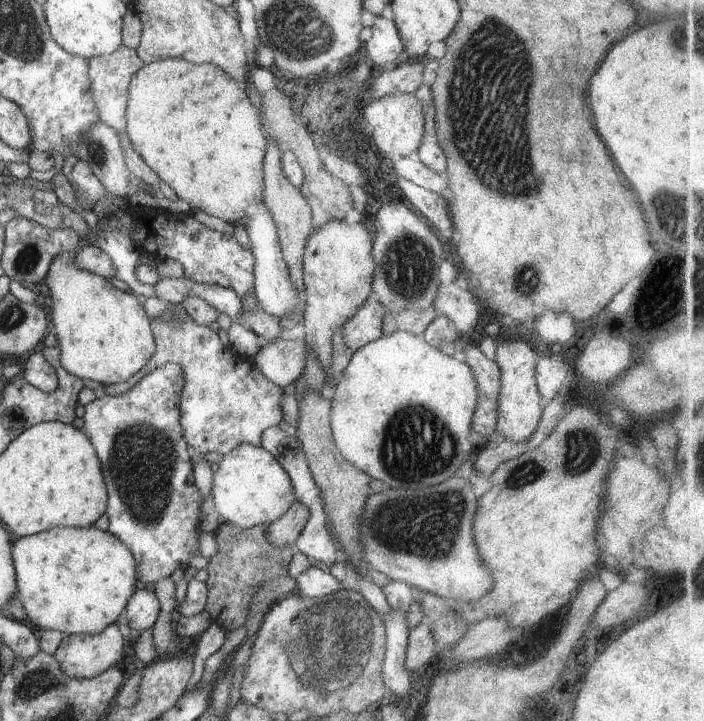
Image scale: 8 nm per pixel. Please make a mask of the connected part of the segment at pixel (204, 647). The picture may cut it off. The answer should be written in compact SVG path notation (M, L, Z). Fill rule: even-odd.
M213 623L202 635L199 640L193 644L194 670L190 682L188 682L187 690L197 686L202 678L205 669L205 663L211 654L218 651L225 641L226 631L222 626Z

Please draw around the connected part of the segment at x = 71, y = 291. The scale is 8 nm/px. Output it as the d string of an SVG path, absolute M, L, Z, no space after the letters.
M78 246L74 251L58 254L52 260L46 284L50 288L50 318L54 326L54 334L58 339L58 348L61 351L61 364L69 374L83 380L92 380L100 384L112 385L129 380L135 373L138 373L154 356L156 351L155 337L152 333L151 319L143 308L147 300L141 295L134 295L132 292L121 292L108 281L83 269L78 269L73 264L75 252L81 249Z

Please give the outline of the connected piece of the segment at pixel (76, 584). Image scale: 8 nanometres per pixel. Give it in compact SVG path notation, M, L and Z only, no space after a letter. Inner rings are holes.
M94 525L85 528L75 527L55 527L51 530L34 534L33 536L21 537L13 544L13 566L15 568L15 580L17 581L17 593L21 598L21 604L28 621L42 628L42 630L52 630L62 632L65 636L71 635L98 635L108 626L116 623L122 610L127 606L128 600L136 589L135 561L130 550L116 536L110 532L98 530Z

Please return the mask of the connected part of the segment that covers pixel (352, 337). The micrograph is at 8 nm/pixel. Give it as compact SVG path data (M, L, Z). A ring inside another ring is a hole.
M370 299L343 325L343 340L346 347L354 353L370 342L385 336L384 318L390 313L388 307Z

